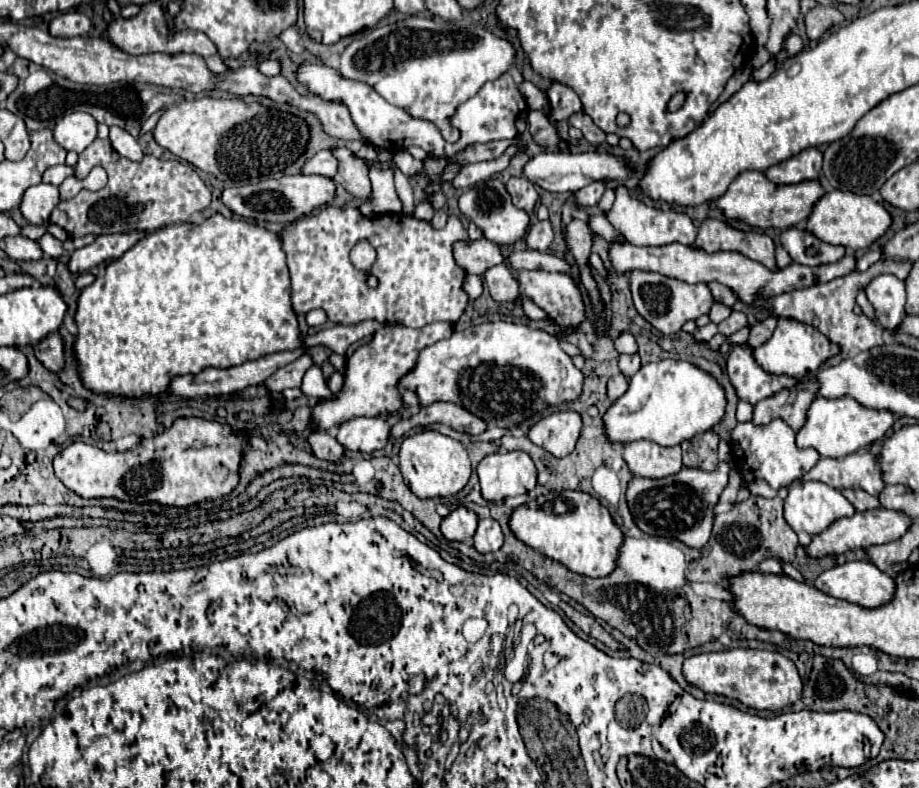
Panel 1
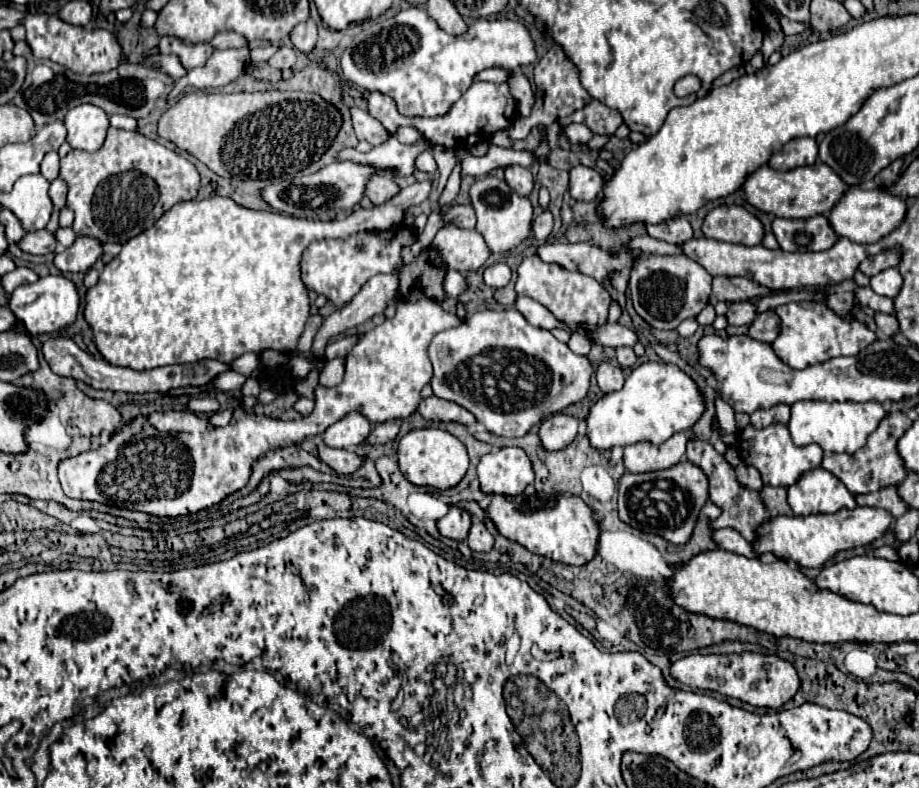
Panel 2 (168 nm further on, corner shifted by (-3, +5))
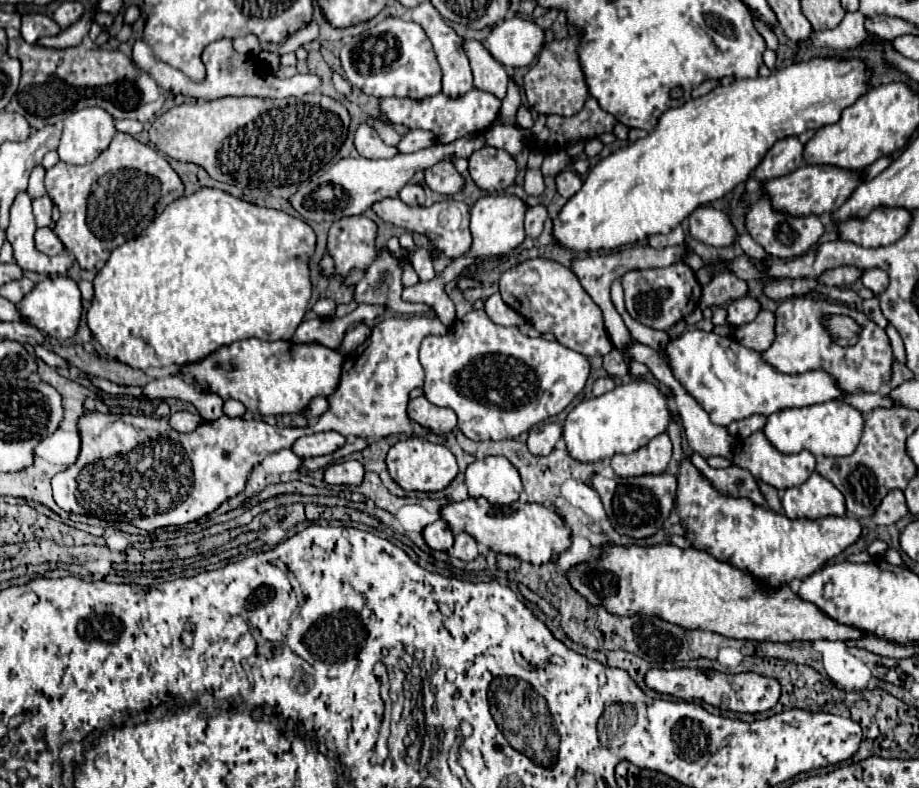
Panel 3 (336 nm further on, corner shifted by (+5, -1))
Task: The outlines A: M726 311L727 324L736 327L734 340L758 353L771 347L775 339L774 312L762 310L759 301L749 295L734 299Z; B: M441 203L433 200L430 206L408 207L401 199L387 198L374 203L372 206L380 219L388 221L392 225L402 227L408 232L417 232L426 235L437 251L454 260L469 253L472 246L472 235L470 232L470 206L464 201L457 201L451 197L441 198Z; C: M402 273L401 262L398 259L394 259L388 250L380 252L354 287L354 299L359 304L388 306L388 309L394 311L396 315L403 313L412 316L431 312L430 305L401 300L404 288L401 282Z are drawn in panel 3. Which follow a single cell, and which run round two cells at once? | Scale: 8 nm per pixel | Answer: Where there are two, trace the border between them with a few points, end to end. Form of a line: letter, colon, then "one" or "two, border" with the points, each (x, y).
A: two, border (761, 309), (753, 320), (740, 324), (736, 328)
B: one
C: one

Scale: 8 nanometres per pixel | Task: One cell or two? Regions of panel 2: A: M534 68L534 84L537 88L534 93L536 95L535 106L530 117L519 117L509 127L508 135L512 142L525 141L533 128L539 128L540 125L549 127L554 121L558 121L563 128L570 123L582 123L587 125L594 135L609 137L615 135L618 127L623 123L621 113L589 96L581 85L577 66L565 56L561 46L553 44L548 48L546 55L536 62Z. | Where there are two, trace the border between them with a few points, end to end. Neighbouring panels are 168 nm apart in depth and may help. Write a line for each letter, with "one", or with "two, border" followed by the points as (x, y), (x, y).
A: two, border (592, 99), (581, 108), (561, 116), (557, 120)

